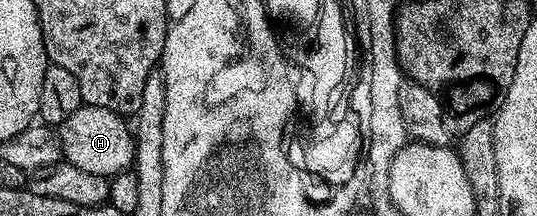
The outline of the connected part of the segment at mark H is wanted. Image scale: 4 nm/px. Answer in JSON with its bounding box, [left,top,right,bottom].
[60,105,134,177]

